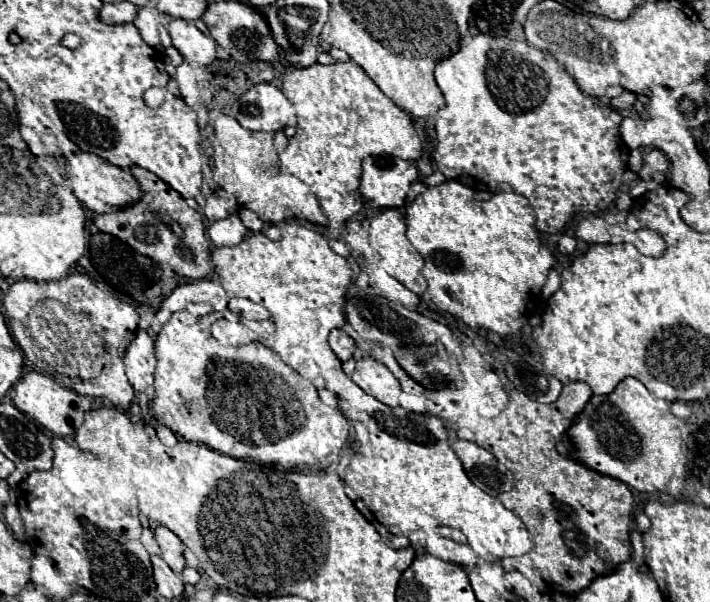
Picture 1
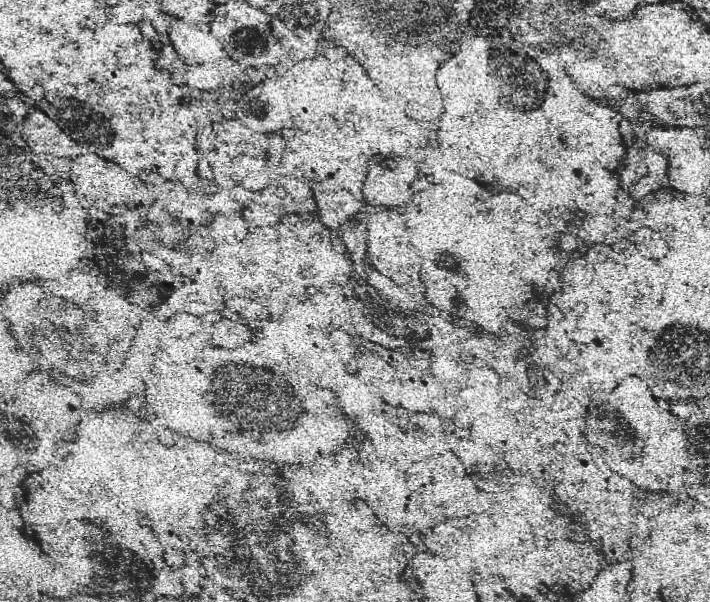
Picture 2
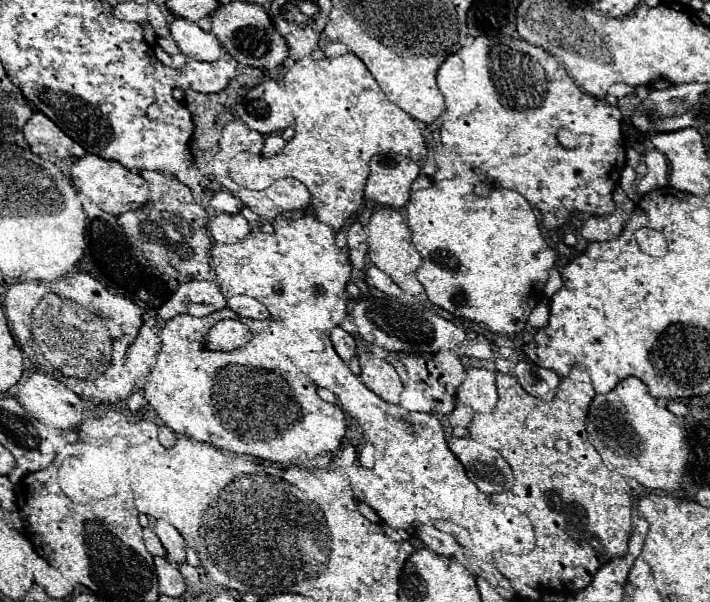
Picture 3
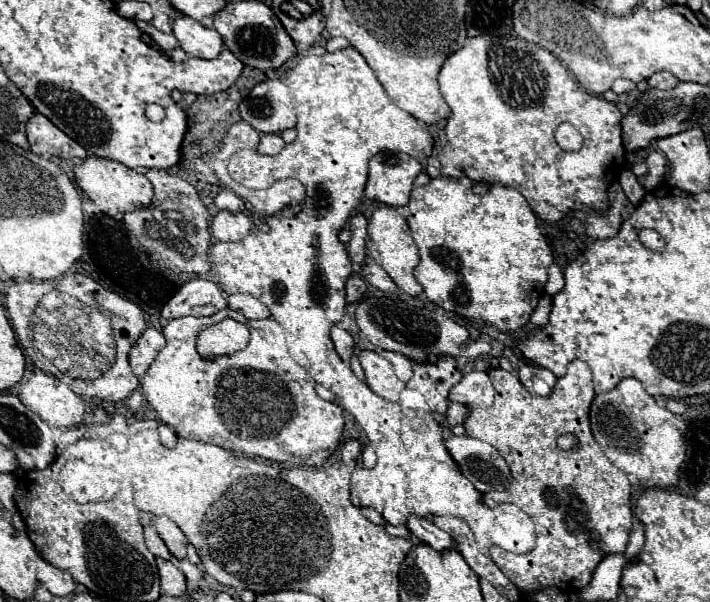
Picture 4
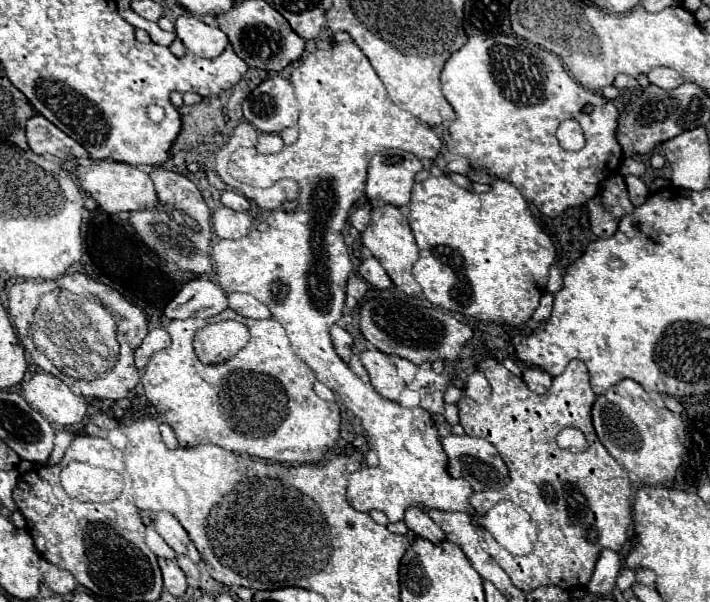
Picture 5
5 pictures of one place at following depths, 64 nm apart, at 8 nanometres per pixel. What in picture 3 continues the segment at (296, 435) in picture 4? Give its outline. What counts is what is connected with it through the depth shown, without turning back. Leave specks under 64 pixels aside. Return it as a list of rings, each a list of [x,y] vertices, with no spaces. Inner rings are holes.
[[[224,308],[208,314],[204,318],[196,318],[190,314],[174,316],[164,324],[160,330],[162,350],[158,354],[158,360],[144,380],[142,394],[150,402],[150,406],[156,410],[158,418],[170,426],[178,434],[186,434],[194,440],[208,442],[212,446],[218,446],[222,450],[230,450],[236,454],[250,454],[264,460],[279,463],[282,466],[298,466],[303,468],[324,468],[332,461],[332,454],[336,454],[342,448],[346,434],[346,414],[338,404],[324,402],[316,394],[316,384],[300,372],[292,360],[284,354],[284,346],[281,347],[282,324],[273,318],[244,318],[238,316],[229,308]],[[220,320],[240,320],[244,322],[253,333],[252,340],[242,350],[234,352],[216,352],[206,350],[202,346],[202,336],[206,330],[214,326],[214,322]]]

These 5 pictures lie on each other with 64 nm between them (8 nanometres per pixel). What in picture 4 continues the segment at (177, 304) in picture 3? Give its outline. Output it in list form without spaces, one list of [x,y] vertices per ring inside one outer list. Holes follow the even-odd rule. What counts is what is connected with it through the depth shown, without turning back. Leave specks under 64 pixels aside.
[[[194,278],[168,300],[162,308],[162,316],[168,320],[182,316],[212,316],[226,306],[226,296],[218,284]]]

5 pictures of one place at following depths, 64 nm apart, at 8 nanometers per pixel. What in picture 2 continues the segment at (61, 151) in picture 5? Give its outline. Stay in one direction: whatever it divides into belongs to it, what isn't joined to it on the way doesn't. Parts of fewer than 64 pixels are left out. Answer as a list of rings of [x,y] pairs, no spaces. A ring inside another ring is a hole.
[[[34,106],[28,108],[28,116],[24,120],[24,138],[34,154],[50,154],[56,158],[76,158],[84,154],[82,146],[78,146],[62,128],[52,126],[50,118]]]

